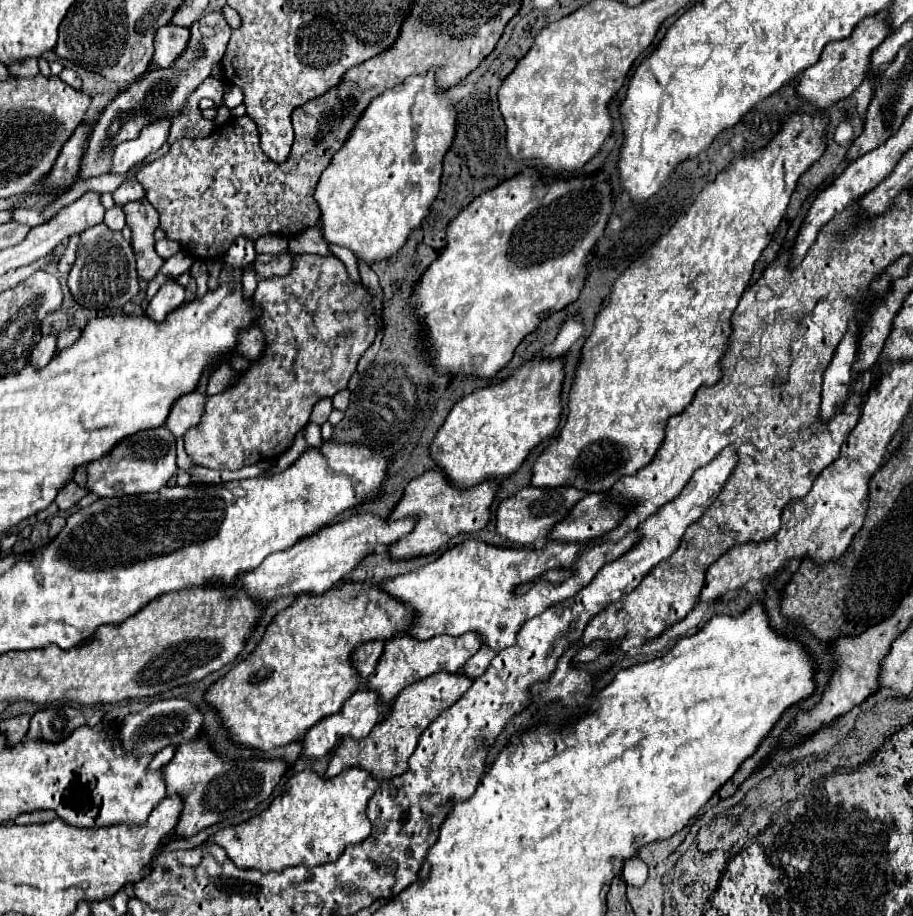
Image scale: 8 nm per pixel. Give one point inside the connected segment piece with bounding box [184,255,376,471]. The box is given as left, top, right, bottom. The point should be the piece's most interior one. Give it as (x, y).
(317, 323)

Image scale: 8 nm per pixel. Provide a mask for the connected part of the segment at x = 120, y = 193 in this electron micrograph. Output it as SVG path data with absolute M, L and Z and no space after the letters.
M136 178L123 182L113 193L116 205L123 205L128 201L138 201L145 196L144 189Z

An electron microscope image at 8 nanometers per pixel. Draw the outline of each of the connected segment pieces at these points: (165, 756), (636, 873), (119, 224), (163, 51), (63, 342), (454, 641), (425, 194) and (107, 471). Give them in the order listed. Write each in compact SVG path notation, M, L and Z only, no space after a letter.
M168 745L166 749L162 749L160 753L156 753L156 755L152 757L148 771L158 771L158 769L160 769L162 765L166 765L172 757L174 757L174 747L172 747L172 745Z
M638 855L630 857L630 859L624 859L624 869L622 869L622 877L628 885L634 885L634 887L640 887L646 879L648 879L648 867L646 863L642 863L638 859Z
M112 207L106 211L104 215L104 225L110 229L110 231L122 231L124 229L124 213L122 213L122 207Z
M164 25L162 29L158 29L154 35L152 63L156 67L170 65L174 61L174 57L178 57L178 53L182 53L182 49L186 47L186 37L188 37L186 27Z
M66 329L66 331L62 331L62 333L58 335L58 343L56 343L58 351L62 351L62 349L74 345L78 337L80 337L80 331L78 331L78 329Z
M466 633L462 637L442 635L442 637L432 637L430 641L406 641L406 637L388 639L374 673L368 677L366 689L376 691L380 701L390 703L410 683L426 679L438 671L448 671L448 673L460 671L464 663L480 649L480 645L482 639L478 639L478 633Z
M434 73L406 77L398 87L378 95L354 127L346 145L332 157L322 173L314 199L320 209L320 231L328 245L350 249L358 261L374 265L392 257L406 241L410 231L422 223L434 197L440 191L442 157L454 139L454 105L444 101L444 91L434 87Z
M166 427L134 433L114 445L102 459L86 463L86 493L104 497L124 497L158 491L176 473L176 443Z

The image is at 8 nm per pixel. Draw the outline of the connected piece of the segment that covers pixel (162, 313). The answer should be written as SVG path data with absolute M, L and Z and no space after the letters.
M168 281L160 287L146 309L146 317L152 321L166 321L166 317L184 303L184 289L176 281Z

